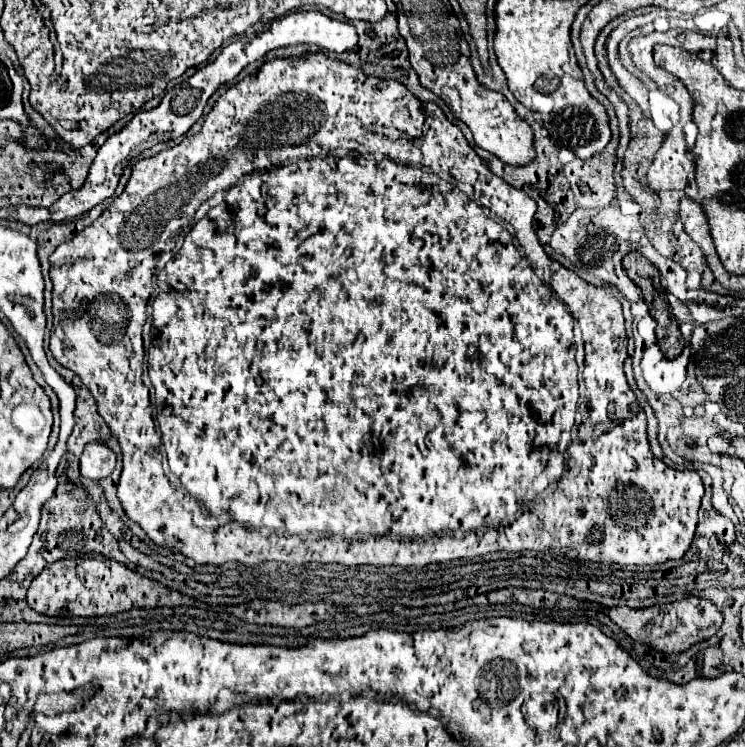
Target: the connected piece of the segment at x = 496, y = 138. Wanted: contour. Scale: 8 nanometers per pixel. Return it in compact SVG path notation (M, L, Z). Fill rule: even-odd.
M398 12L398 30L400 36L406 40L410 52L410 64L416 70L422 88L440 96L450 106L452 114L472 130L476 146L488 150L490 154L496 154L506 164L516 166L522 162L530 162L530 158L534 158L532 128L522 118L518 118L518 114L504 98L504 94L488 90L478 84L476 74L470 66L470 50L462 36L458 18L454 14L446 14L446 20L440 24L442 26L436 24L432 26L432 40L428 38L428 32L422 34L422 38L418 38L410 28L408 16L404 12ZM452 90L458 90L460 96L458 104L452 102Z

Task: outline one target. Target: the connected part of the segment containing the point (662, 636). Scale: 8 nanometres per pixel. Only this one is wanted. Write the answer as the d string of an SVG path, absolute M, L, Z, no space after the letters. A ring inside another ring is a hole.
M696 596L678 600L672 604L664 604L664 606L642 608L642 610L606 608L604 614L608 614L608 618L616 622L632 640L642 642L660 654L680 654L692 648L694 644L712 638L722 626L720 610L710 600L702 600Z

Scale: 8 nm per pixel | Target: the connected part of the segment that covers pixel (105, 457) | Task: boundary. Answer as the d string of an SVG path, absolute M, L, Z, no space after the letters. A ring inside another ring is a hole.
M88 442L80 456L80 472L90 480L106 478L116 466L116 454L102 442Z

